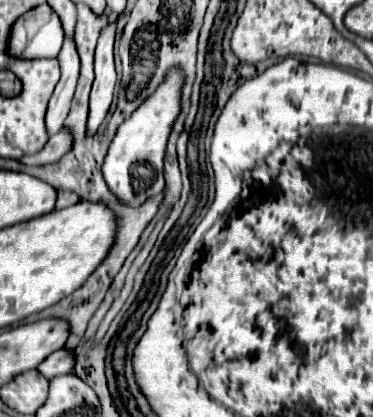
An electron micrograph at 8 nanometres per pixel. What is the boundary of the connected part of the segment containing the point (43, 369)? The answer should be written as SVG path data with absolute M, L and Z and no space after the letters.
M58 350L58 352L52 352L42 364L38 364L36 370L46 380L52 380L56 376L68 374L72 368L74 368L74 354L66 354L66 350Z

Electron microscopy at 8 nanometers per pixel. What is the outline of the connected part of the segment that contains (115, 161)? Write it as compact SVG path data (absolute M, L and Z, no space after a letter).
M178 68L170 70L164 84L160 84L158 90L152 96L148 96L148 100L144 104L140 104L126 122L120 124L120 128L108 148L108 154L106 154L106 160L102 166L102 174L104 174L104 180L106 180L108 188L112 190L112 194L124 206L138 208L148 198L154 198L156 194L160 194L164 190L162 158L164 158L166 140L170 136L172 124L174 124L176 116L180 114L182 82L184 82L182 72Z

